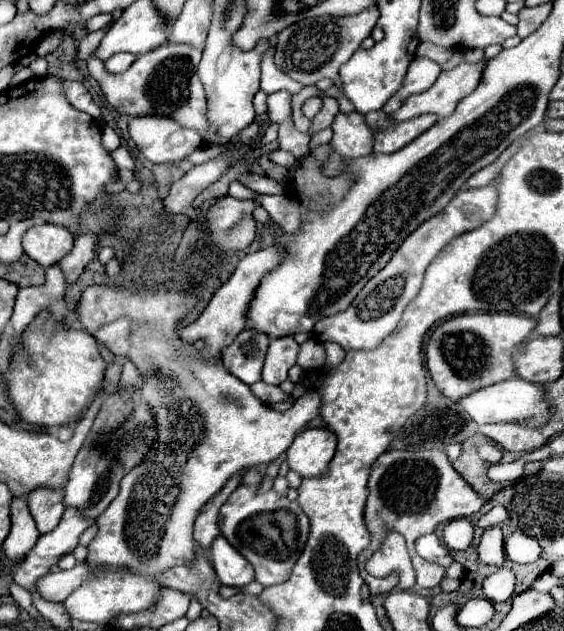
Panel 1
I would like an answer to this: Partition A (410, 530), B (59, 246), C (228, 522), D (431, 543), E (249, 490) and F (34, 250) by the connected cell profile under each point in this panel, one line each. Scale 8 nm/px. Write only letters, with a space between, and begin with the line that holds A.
A
B F
C E
D

